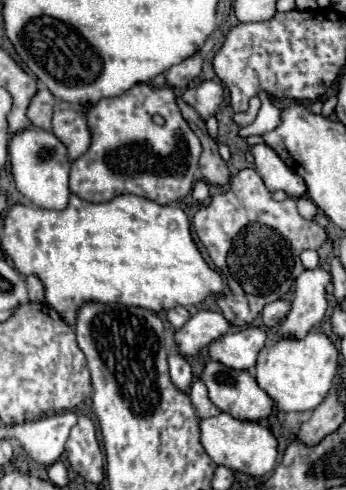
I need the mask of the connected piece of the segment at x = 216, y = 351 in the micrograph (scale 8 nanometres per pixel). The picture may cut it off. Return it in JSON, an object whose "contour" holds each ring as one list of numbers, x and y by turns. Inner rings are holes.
{"contour":[[248,327,240,331,230,331,208,345,208,355,212,361,224,363,232,369,250,369,256,365,258,351,266,343,266,331,260,327]]}

